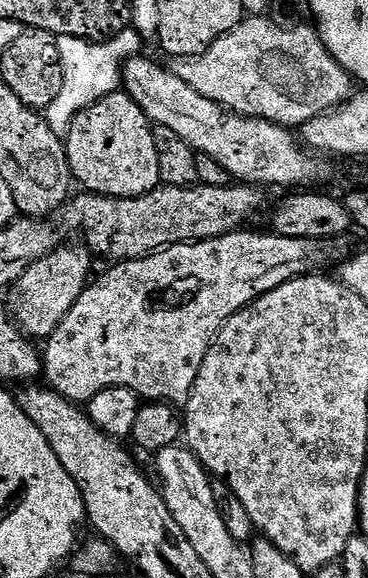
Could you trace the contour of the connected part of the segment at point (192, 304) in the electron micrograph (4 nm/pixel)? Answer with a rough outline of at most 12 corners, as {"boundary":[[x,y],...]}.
{"boundary":[[249,228],[110,265],[44,343],[70,402],[184,404],[231,316],[347,254]]}

